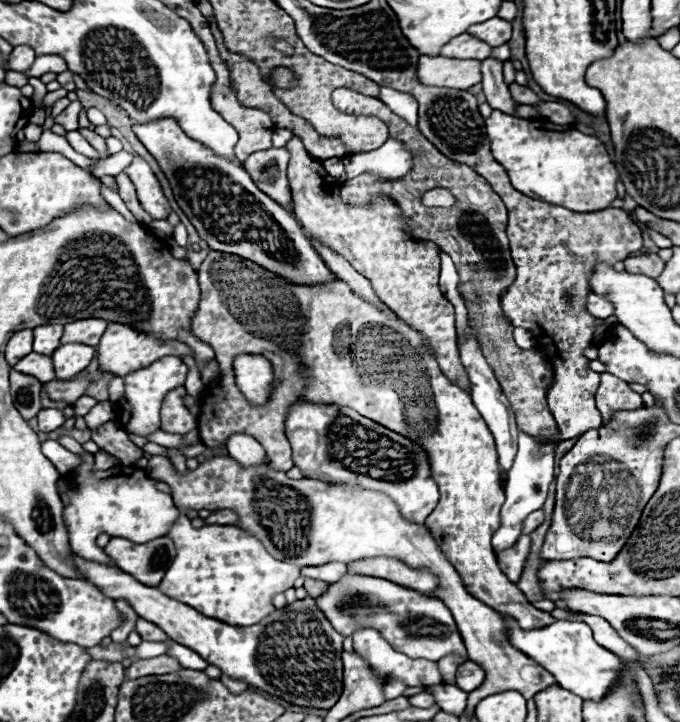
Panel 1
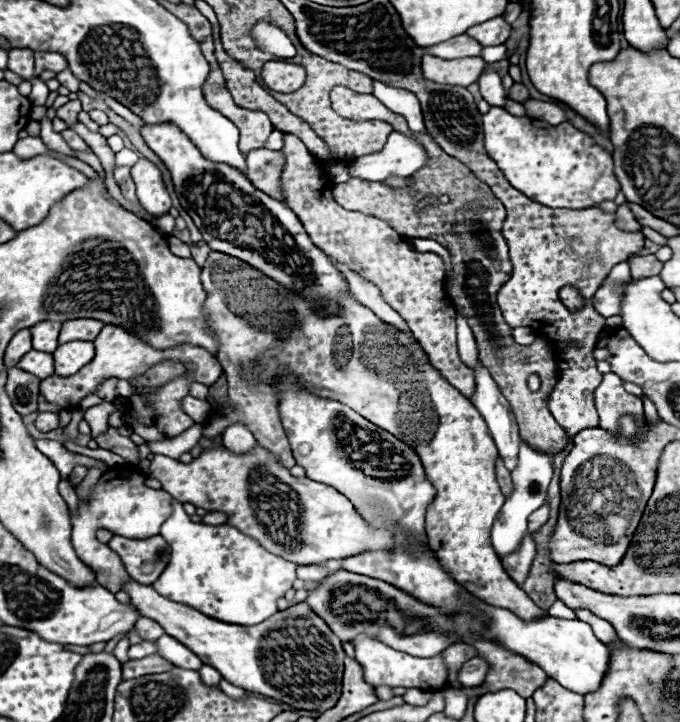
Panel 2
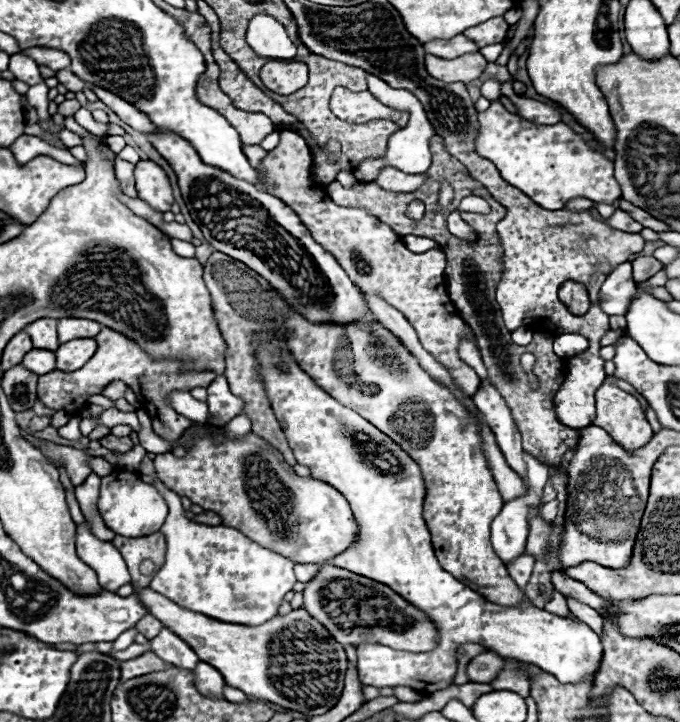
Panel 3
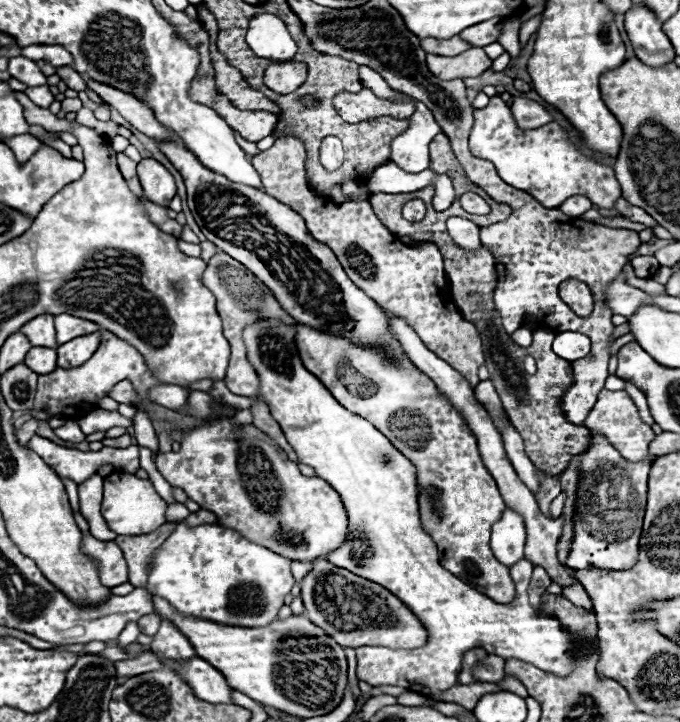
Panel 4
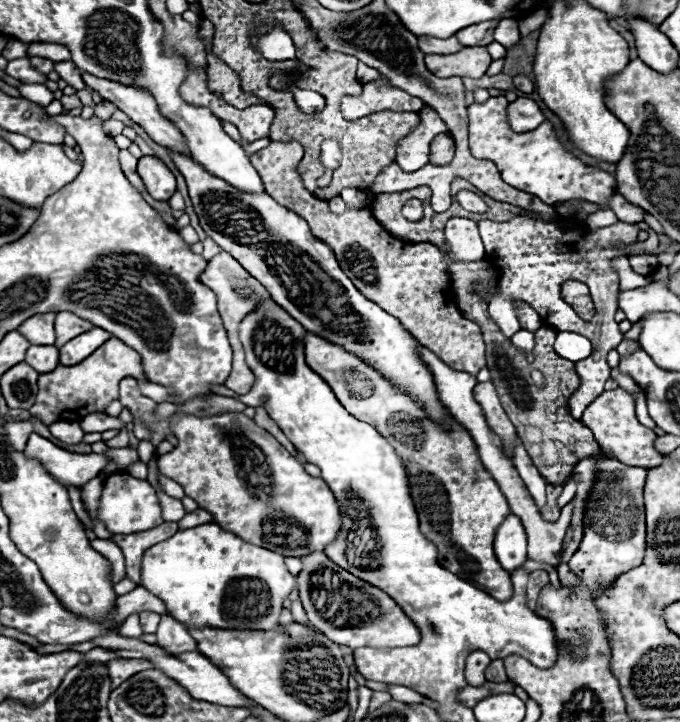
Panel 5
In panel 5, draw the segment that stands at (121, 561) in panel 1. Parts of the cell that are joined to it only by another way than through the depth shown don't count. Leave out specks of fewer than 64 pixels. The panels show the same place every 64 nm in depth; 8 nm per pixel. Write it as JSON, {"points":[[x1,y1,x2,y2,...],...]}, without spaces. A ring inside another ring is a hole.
{"points":[[164,522,152,530,146,530,146,532,114,534,112,536,112,542,116,542,126,556,126,574,132,582,140,584,140,568,142,568,144,550,148,550,150,546,164,542,166,538,174,536,174,532,178,532,178,524,176,522]]}

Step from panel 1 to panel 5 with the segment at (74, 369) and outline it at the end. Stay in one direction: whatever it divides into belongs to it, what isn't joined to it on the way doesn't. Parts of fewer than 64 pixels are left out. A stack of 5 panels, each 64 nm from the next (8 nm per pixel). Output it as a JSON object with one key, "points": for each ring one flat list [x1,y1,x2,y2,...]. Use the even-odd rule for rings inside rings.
{"points":[[94,328,94,330,86,332,86,334,80,334,80,336,72,338,70,342,66,342,60,348,60,364,62,366,74,366,74,364,86,360,108,338,110,338,110,334,106,330,102,330,102,328]]}

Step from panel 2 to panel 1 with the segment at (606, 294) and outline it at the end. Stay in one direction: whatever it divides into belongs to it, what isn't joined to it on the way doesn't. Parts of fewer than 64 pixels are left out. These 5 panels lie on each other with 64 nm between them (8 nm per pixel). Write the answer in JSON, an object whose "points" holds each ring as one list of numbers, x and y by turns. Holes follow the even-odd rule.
{"points":[[590,294,588,300,586,300,586,312,590,316,594,316,594,318,604,320,604,318,608,318,608,316,614,314,614,308,612,308,612,304,606,298,602,298,598,294]]}

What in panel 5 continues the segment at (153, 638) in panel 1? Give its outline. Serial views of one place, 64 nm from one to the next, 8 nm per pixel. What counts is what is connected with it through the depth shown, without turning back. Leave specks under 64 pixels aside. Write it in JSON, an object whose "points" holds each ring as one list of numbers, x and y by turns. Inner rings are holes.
{"points":[[142,612,140,614,140,624,142,624,142,630,146,634,154,634,158,628,158,622,160,622,160,614,154,614,154,612]]}

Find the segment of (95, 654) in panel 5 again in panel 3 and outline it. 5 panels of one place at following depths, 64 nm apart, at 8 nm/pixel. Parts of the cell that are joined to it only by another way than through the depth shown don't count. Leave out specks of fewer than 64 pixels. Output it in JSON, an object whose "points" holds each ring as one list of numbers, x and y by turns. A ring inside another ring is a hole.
{"points":[[132,644,130,648,126,648,124,652,110,652,116,660,124,662,124,660,132,660,132,658,138,658,142,654,150,652,150,644]]}

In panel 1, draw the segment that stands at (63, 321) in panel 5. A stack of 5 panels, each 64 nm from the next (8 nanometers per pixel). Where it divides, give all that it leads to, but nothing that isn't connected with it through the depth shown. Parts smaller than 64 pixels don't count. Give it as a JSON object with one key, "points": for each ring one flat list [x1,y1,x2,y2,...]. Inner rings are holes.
{"points":[[84,318,84,320,70,322,64,326,62,344,84,342,88,346,96,346,102,334,106,332,106,326,108,326,108,320,102,320,102,318]]}

